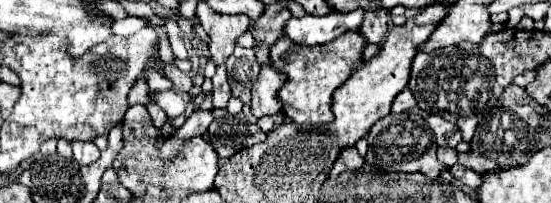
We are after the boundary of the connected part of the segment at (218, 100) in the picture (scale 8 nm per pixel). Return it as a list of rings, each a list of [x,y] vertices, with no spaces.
[[[225,65],[217,67],[217,73],[213,75],[213,107],[215,109],[225,109],[227,101],[231,99],[231,91],[227,85],[227,73],[225,73]]]

